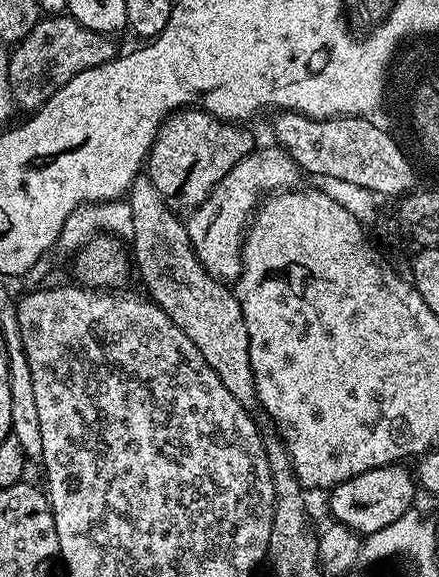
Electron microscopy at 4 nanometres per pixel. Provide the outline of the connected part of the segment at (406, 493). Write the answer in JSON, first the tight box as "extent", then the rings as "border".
{"extent":[328,463,416,535],"border":[[[402,463],[376,467],[334,486],[328,493],[330,517],[359,535],[369,535],[388,527],[388,523],[396,523],[400,515],[411,512],[416,490],[415,474],[406,467]]]}

